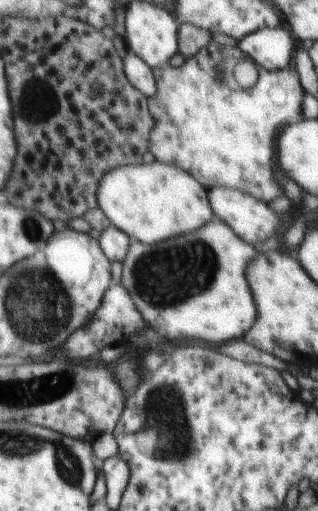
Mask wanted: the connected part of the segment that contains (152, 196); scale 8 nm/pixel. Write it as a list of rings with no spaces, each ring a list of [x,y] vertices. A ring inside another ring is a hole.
[[[160,161],[112,168],[100,180],[96,200],[112,225],[145,245],[195,231],[214,217],[207,189],[184,169]]]

